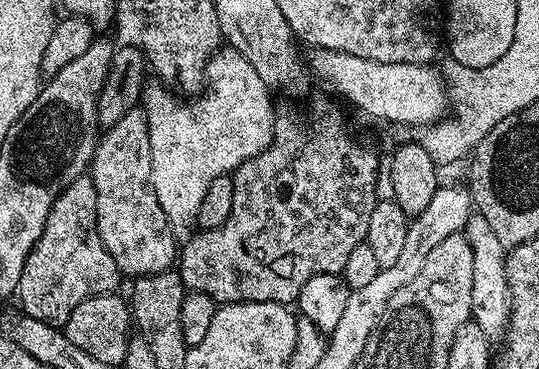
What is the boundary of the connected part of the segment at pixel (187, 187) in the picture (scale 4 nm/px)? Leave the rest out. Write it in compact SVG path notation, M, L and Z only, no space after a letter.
M230 46L220 47L207 63L205 87L201 92L203 97L196 104L182 104L174 95L178 96L170 87L151 82L144 87L141 97L141 107L147 113L149 122L149 150L153 162L151 181L157 202L161 202L161 210L165 210L172 228L194 229L195 215L197 210L201 210L201 201L209 191L213 178L234 173L241 162L261 154L261 150L270 146L275 136L277 109L271 105L273 92L265 86L265 82L261 82L261 74L257 74L247 59Z

